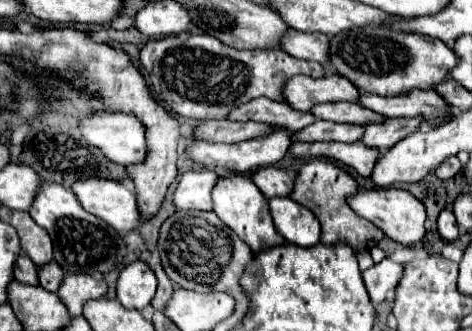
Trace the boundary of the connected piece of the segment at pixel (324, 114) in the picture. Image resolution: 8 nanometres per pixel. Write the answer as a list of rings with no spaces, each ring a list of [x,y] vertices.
[[[327,102],[327,104],[317,104],[311,110],[317,118],[321,120],[331,120],[331,122],[347,122],[347,124],[375,124],[375,122],[385,122],[387,118],[371,112],[369,108],[353,102]]]

